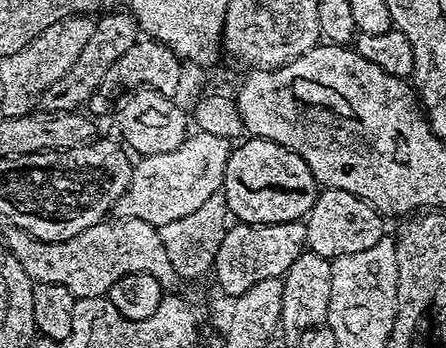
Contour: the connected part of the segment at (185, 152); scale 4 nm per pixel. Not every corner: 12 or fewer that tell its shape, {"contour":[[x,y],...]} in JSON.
{"contour":[[214,129],[134,167],[132,189],[158,205],[217,194],[232,141]]}

